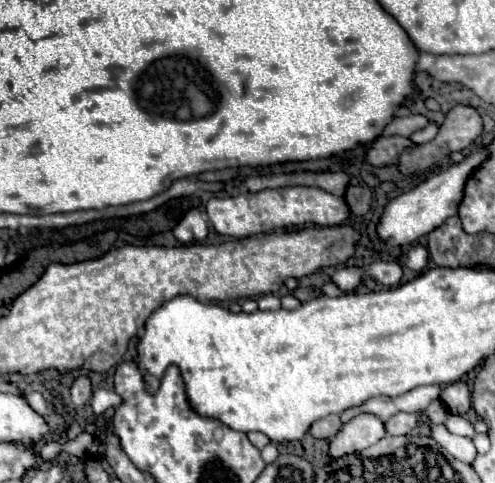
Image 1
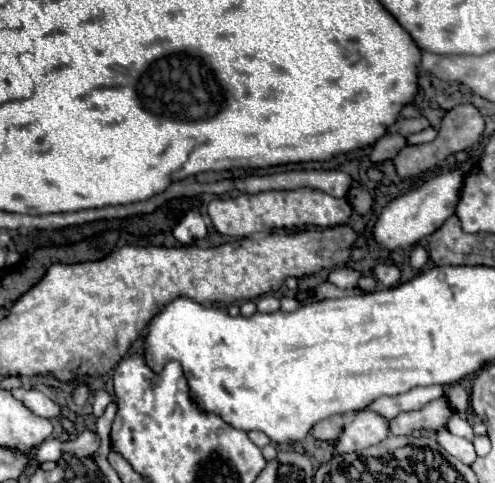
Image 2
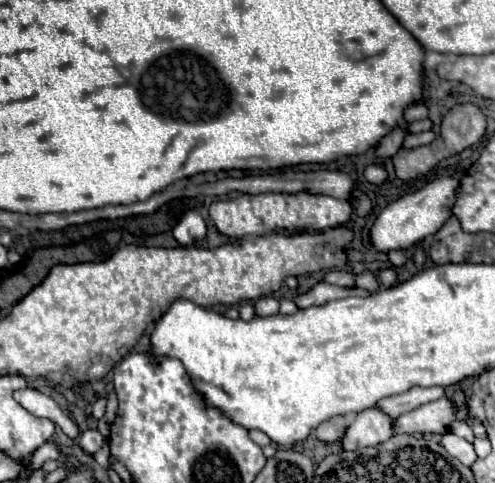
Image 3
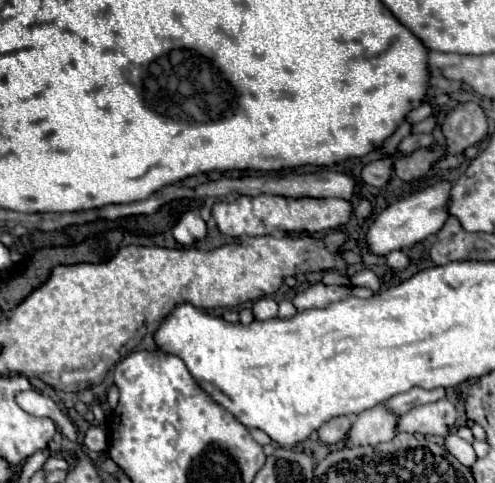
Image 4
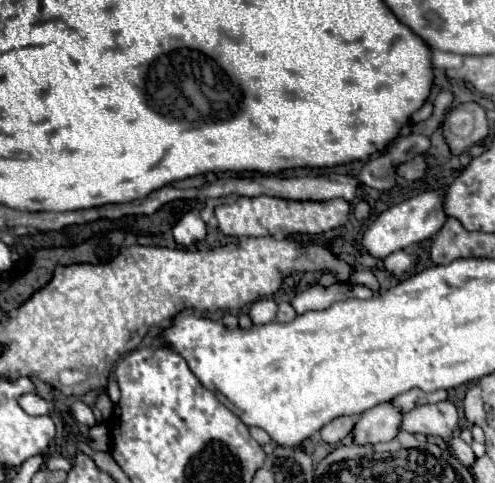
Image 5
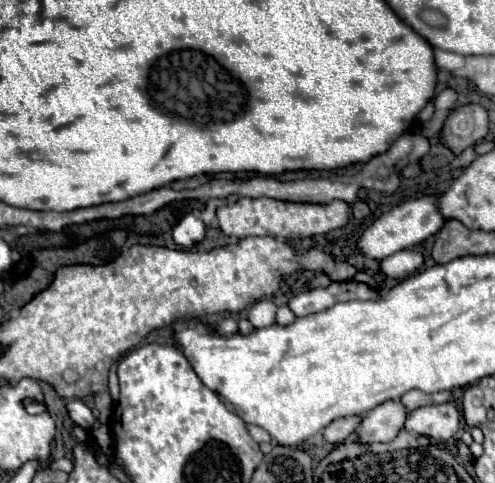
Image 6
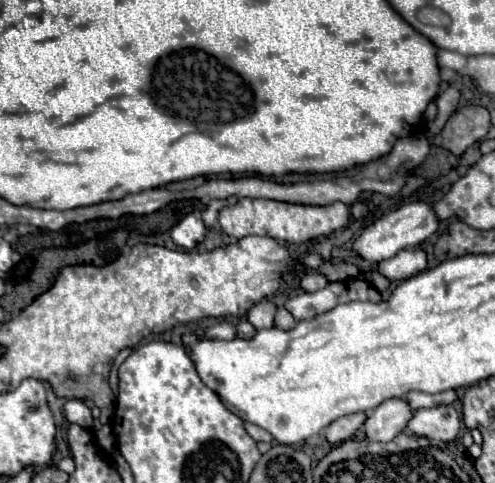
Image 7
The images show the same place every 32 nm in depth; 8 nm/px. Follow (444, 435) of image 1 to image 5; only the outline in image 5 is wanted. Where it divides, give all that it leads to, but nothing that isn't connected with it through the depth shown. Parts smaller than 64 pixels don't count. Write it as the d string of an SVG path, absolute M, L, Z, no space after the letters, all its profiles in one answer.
M458 436L452 438L452 450L454 450L454 456L456 456L464 466L472 466L472 464L474 464L476 456L474 456L472 448L470 448L462 438L458 438Z

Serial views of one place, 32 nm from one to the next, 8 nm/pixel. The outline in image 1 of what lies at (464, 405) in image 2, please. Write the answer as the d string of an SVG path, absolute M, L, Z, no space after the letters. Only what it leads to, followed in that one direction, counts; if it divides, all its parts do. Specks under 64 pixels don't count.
M454 382L442 390L442 402L448 406L452 414L466 414L472 406L470 390L464 382Z

